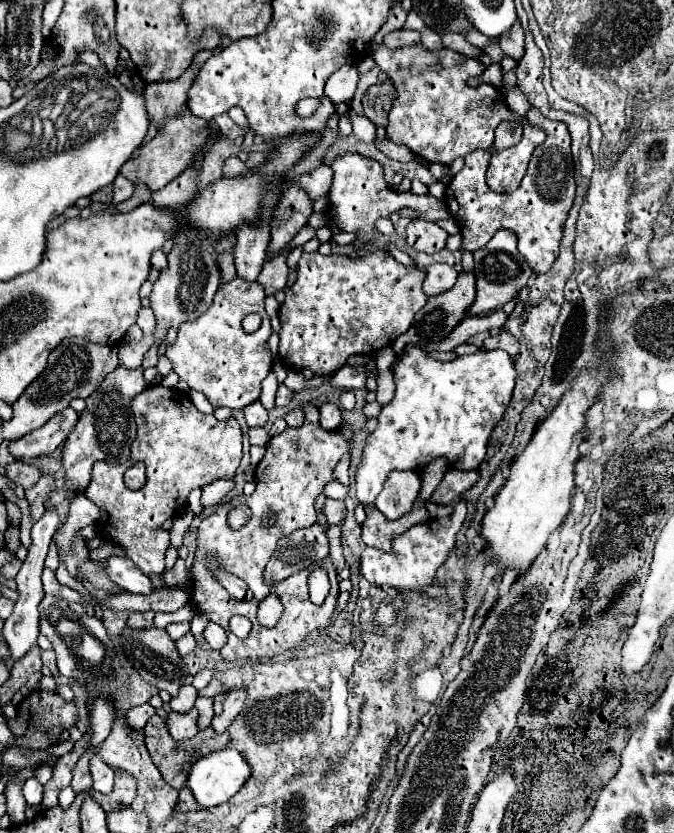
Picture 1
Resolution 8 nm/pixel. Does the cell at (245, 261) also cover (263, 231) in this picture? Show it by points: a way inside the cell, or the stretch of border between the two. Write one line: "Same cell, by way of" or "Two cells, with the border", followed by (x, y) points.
Same cell, by way of (258, 248)

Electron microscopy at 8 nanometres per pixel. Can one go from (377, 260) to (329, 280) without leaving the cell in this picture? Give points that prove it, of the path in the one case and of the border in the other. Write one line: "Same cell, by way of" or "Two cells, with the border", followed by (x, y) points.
Same cell, by way of (334, 278)

